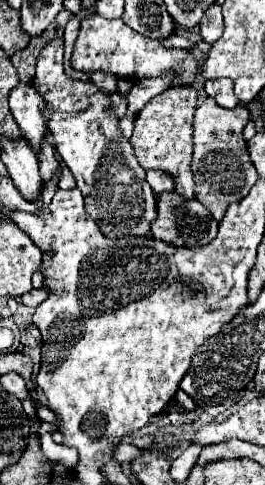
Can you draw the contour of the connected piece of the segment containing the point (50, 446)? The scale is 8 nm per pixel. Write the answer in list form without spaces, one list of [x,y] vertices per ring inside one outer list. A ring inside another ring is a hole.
[[[48,423],[40,425],[40,439],[42,439],[42,453],[52,461],[52,463],[60,463],[68,469],[76,467],[80,457],[78,457],[78,449],[74,447],[66,447],[60,443],[52,441],[52,427]]]

